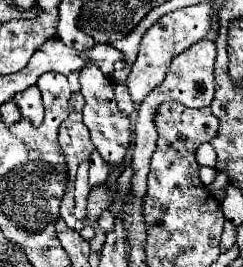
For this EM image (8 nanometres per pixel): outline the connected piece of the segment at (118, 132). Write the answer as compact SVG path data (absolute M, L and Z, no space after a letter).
M95 64L85 66L81 70L81 94L85 98L83 122L91 132L91 140L95 142L97 152L109 162L109 166L113 170L125 158L125 152L127 152L127 146L131 140L131 122L117 108L117 102L113 96L113 82L109 78L105 78Z

